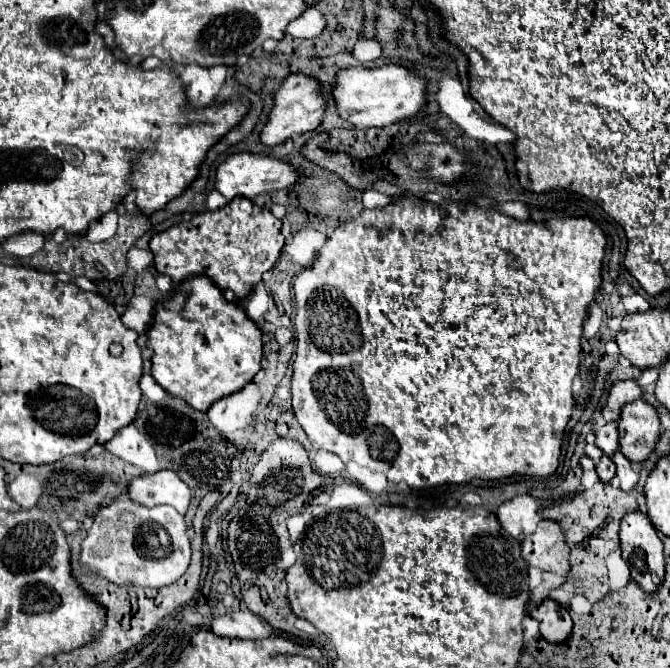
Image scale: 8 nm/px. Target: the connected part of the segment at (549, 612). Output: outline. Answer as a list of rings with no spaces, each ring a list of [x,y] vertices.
[[[549,598],[535,612],[531,612],[529,616],[539,622],[541,636],[551,644],[565,642],[569,638],[569,634],[571,634],[573,622],[571,622],[569,612],[561,604],[553,602]]]

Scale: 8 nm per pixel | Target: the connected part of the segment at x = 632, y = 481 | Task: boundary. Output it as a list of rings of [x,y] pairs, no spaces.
[[[615,452],[615,456],[611,460],[617,466],[617,476],[621,480],[621,490],[631,492],[635,488],[635,484],[639,482],[639,474],[633,470],[633,464],[621,452]]]

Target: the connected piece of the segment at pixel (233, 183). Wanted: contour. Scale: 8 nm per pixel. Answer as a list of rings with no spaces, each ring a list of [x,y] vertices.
[[[241,152],[241,154],[231,154],[217,170],[217,190],[227,198],[233,200],[237,196],[245,196],[249,200],[253,200],[259,194],[267,194],[267,192],[275,192],[275,190],[285,190],[291,184],[297,184],[299,180],[299,170],[285,162],[279,160],[275,156],[267,156],[267,154],[251,154],[251,152]]]

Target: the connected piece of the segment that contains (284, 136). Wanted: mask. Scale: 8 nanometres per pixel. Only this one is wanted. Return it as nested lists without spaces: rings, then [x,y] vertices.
[[[289,74],[275,96],[275,106],[269,114],[269,122],[265,124],[261,132],[261,142],[267,146],[277,146],[289,140],[293,134],[305,134],[313,132],[321,122],[323,114],[327,110],[327,102],[321,94],[321,82],[307,74]]]

